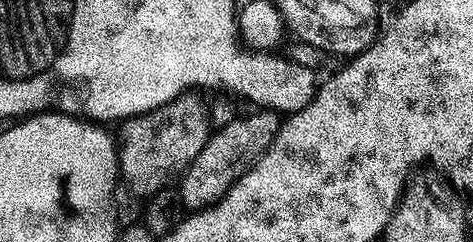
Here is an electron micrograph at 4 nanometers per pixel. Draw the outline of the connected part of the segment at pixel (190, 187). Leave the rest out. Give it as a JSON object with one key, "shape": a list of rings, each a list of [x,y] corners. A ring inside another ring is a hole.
{"shape":[[[271,109],[253,110],[253,115],[244,115],[241,119],[232,119],[225,127],[220,127],[209,134],[205,147],[179,176],[181,204],[188,206],[189,212],[202,211],[214,205],[251,167],[270,149],[274,137],[278,137],[282,115]]]}

